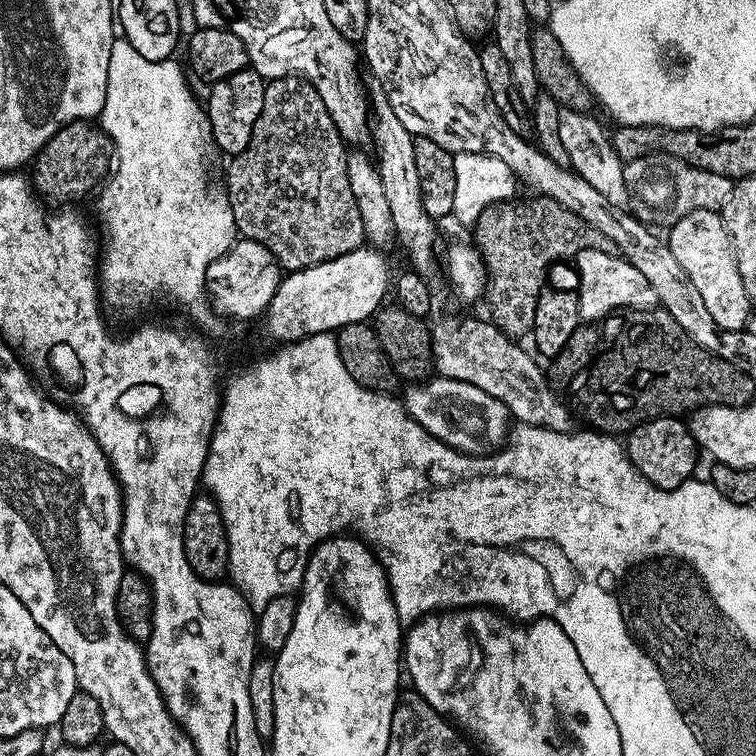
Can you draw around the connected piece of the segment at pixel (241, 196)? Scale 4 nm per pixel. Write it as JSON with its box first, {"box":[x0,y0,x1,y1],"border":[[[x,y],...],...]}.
{"box":[226,76,366,272],"border":[[[302,76],[267,81],[262,114],[258,114],[258,122],[254,122],[250,142],[246,150],[231,157],[232,165],[228,168],[226,195],[237,233],[245,240],[266,246],[276,255],[281,269],[288,272],[330,262],[361,247],[366,240],[364,223],[362,214],[358,214],[358,202],[354,202],[354,194],[350,194],[347,161],[346,141],[312,83]]]}

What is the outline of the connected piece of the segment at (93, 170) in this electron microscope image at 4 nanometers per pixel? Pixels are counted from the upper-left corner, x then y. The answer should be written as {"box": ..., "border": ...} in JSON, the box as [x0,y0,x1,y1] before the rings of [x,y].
{"box":[30,122,114,206],"border":[[[88,122],[67,124],[56,131],[54,138],[50,138],[46,146],[42,146],[42,150],[31,165],[32,172],[30,171],[35,191],[41,197],[49,196],[50,199],[57,200],[57,205],[60,206],[76,202],[72,200],[86,195],[88,188],[94,187],[96,183],[99,185],[111,171],[114,145],[103,130],[96,126],[91,128],[92,126]]]}

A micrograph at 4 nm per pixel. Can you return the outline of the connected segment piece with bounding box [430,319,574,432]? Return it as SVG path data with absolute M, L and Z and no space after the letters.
M440 320L431 325L435 371L448 379L470 382L498 398L513 421L555 432L573 431L573 409L550 383L545 369L540 369L541 361L531 351L528 353L523 343L510 339L501 328L484 320Z

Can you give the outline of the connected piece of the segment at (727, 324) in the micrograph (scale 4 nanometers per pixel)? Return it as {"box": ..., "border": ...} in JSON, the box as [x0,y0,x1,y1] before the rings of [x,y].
{"box":[666,208,754,331],"border":[[[699,208],[676,221],[667,231],[666,239],[670,250],[674,258],[678,258],[678,266],[682,266],[690,282],[694,282],[698,294],[702,294],[702,302],[706,302],[710,318],[714,318],[716,325],[724,330],[745,331],[749,327],[748,315],[754,312],[754,306],[746,294],[746,286],[738,270],[736,252],[732,248],[732,239],[728,227],[724,225],[723,215],[710,208]]]}

